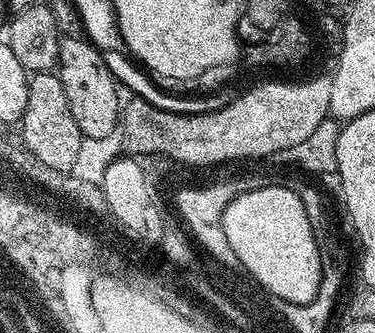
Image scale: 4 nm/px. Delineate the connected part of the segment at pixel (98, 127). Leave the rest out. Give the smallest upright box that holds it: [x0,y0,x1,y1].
[56,36,119,139]

